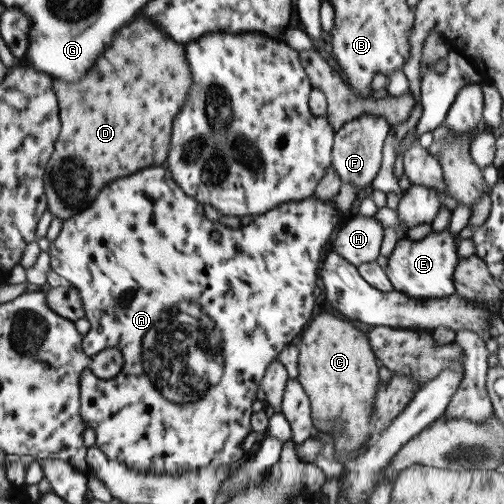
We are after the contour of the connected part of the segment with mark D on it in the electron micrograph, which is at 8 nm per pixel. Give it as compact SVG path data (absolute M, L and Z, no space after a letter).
M142 15L135 16L115 33L109 45L99 53L99 58L95 57L93 65L75 84L53 78L52 91L57 98L60 130L42 179L47 212L59 220L67 220L85 210L108 182L129 177L143 168L164 165L173 116L179 112L190 86L191 72L184 44L173 42Z

